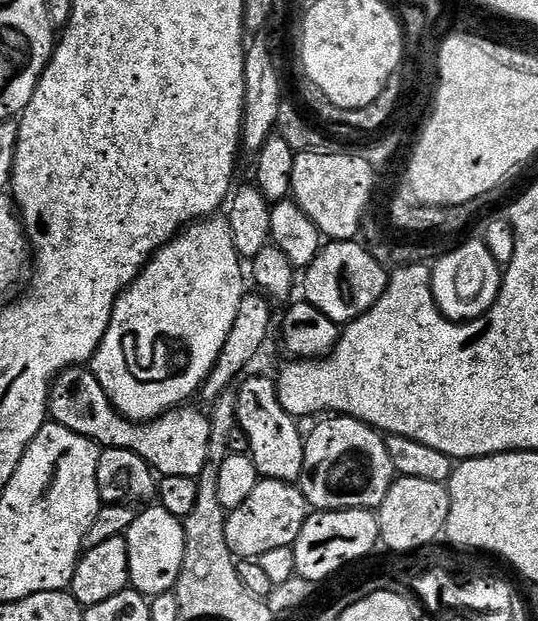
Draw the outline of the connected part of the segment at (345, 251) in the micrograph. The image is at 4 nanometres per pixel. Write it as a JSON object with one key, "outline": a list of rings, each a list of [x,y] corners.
{"outline":[[[329,241],[322,246],[321,252],[311,261],[311,265],[304,268],[305,275],[305,295],[304,302],[315,305],[319,313],[327,313],[331,321],[338,325],[350,323],[352,319],[358,319],[363,313],[367,313],[383,297],[383,293],[389,284],[390,272],[379,261],[375,261],[372,250],[368,246],[360,247],[357,241]]]}

